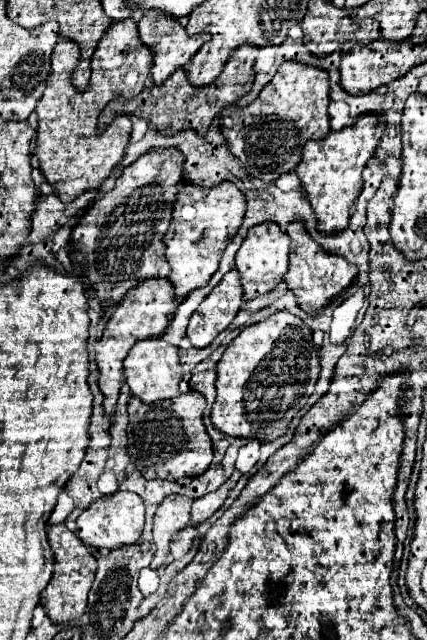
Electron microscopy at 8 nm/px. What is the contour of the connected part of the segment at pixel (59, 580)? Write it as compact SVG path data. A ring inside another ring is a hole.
M64 522L48 526L48 540L54 552L54 574L48 588L42 592L40 606L56 624L78 620L86 610L88 592L90 592L90 586L94 582L94 572L96 572L96 558L90 554L84 542L72 530L66 528Z

